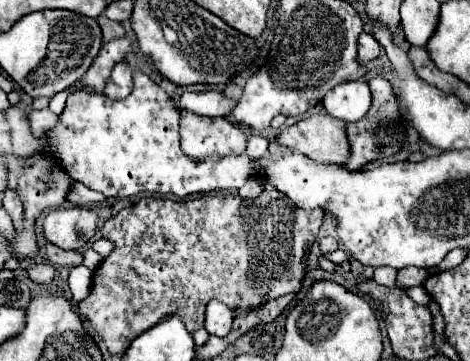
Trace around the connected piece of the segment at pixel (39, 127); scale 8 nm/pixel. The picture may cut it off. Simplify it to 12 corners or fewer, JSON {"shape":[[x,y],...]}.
{"shape":[[32,110],[28,114],[34,136],[44,136],[58,116],[44,110]]}

